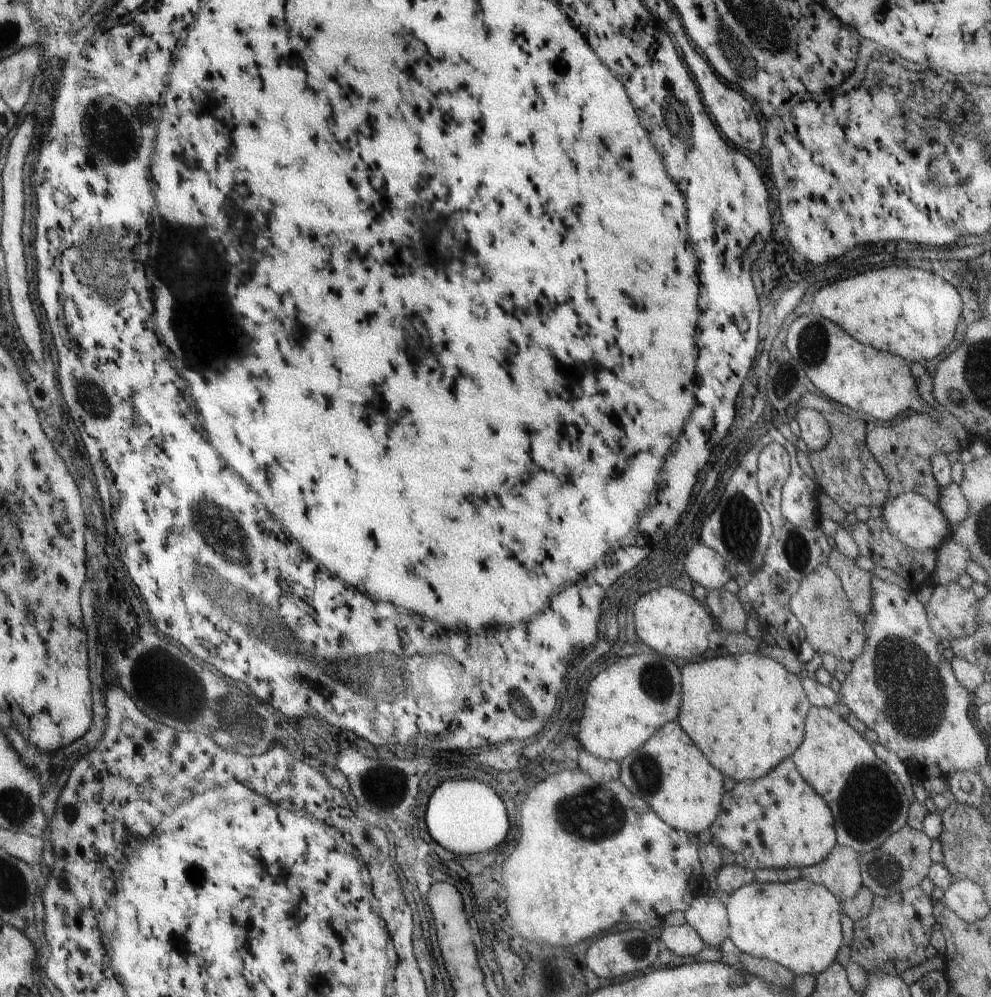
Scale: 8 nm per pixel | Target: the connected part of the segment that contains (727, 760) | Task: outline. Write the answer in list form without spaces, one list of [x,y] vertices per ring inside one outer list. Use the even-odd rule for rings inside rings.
[[[739,653],[737,656],[719,656],[719,658],[711,658],[711,660],[703,660],[703,662],[689,662],[685,664],[681,670],[681,704],[679,704],[679,712],[677,712],[677,724],[681,726],[681,730],[689,736],[689,740],[699,748],[699,752],[707,758],[707,762],[713,768],[716,768],[723,776],[729,776],[735,782],[747,780],[755,780],[767,774],[777,763],[790,756],[790,754],[799,746],[804,735],[804,720],[807,711],[810,710],[805,691],[801,686],[801,676],[787,672],[778,662],[772,658],[760,655],[759,653]]]

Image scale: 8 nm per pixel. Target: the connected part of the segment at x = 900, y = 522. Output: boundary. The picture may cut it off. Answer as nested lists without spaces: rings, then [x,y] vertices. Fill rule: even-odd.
[[[907,491],[898,494],[893,500],[885,502],[880,509],[879,518],[883,519],[885,531],[889,531],[897,540],[905,546],[909,545],[913,550],[937,550],[940,544],[949,538],[951,530],[946,516],[936,504],[919,493]]]

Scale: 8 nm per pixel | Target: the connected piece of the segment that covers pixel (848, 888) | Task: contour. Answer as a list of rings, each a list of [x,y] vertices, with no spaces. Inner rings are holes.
[[[835,845],[817,864],[799,869],[801,879],[826,888],[837,900],[850,899],[862,887],[858,853]]]

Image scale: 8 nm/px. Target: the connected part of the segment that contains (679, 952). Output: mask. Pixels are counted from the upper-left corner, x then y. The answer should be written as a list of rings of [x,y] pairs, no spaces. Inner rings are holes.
[[[687,923],[682,925],[663,925],[659,942],[665,946],[665,952],[673,952],[677,956],[693,956],[703,948],[703,941],[693,927]]]

